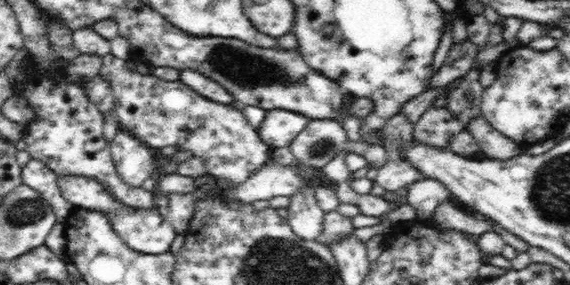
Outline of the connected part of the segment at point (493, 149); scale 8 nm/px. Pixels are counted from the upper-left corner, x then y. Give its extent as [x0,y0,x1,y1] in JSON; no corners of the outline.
[465,114,524,159]

